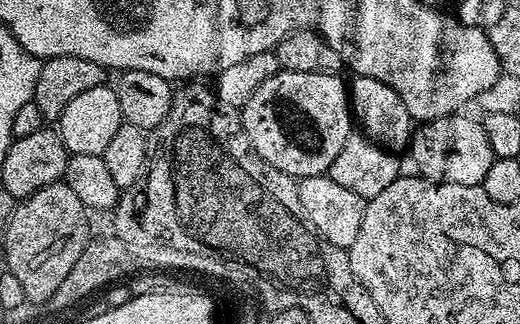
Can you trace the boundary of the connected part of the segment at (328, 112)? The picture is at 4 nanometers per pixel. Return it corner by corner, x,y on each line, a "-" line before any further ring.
276,72
274,78
266,78
240,112
242,131
252,143
252,149
270,166
282,170
293,178
322,176
338,158
346,138
352,132
350,92
343,79
334,74
302,74
301,72

